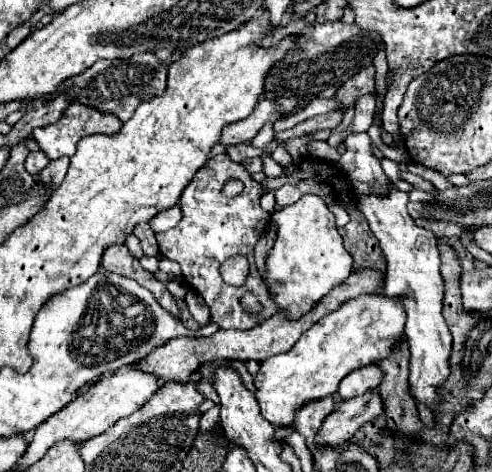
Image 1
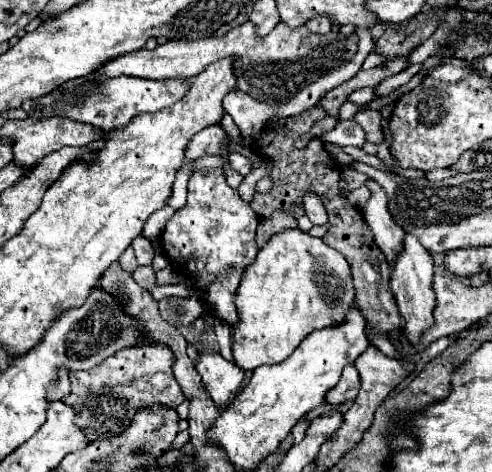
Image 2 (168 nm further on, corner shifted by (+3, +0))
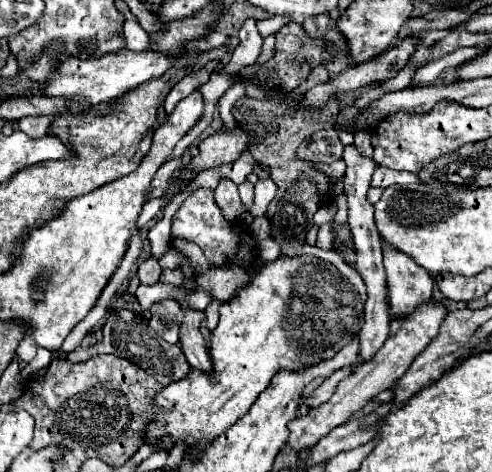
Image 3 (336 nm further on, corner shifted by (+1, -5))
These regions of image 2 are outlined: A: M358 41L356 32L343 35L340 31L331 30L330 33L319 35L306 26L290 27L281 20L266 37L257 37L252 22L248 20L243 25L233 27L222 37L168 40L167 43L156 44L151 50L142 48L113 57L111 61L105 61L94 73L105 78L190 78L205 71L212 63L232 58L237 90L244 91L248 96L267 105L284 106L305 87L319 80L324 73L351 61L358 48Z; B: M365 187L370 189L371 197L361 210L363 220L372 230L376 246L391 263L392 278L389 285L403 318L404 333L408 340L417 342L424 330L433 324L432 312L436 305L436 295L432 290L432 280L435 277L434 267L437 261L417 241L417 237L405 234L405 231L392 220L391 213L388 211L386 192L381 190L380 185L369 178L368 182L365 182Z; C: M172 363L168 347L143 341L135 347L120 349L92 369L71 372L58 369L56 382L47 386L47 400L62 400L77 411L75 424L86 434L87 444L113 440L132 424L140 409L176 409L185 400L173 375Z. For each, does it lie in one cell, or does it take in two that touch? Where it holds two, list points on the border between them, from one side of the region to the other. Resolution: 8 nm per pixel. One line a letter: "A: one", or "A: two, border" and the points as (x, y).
A: one
B: two, border (405, 234), (403, 248), (392, 263)
C: two, border (69, 372), (70, 389), (62, 399)

